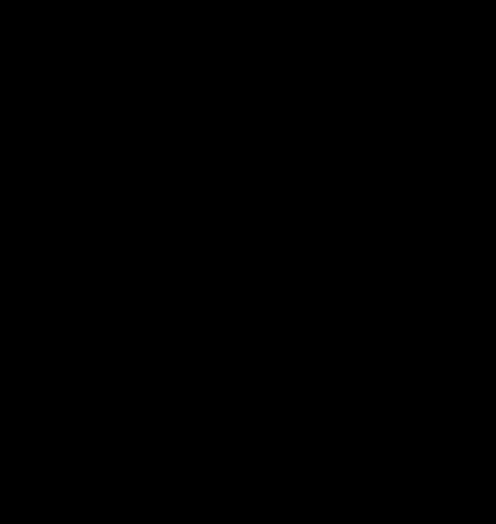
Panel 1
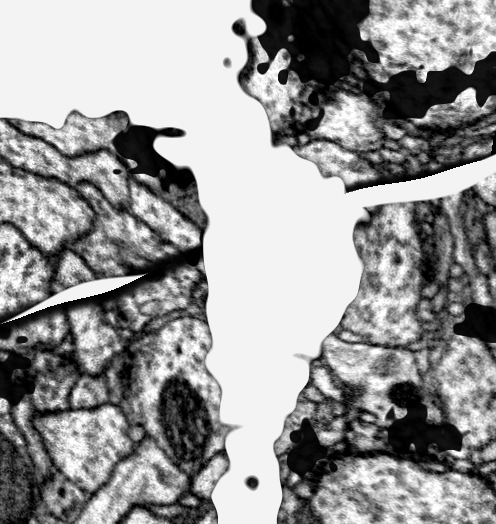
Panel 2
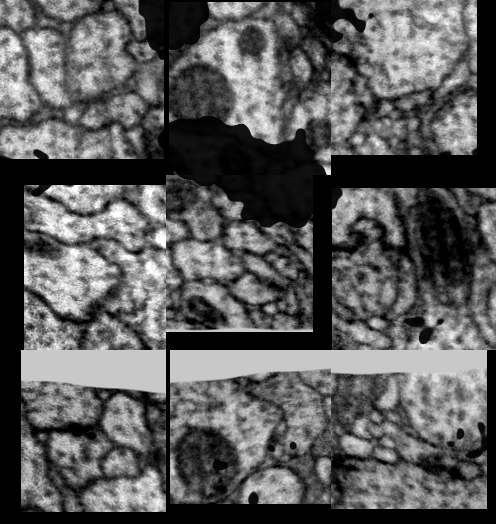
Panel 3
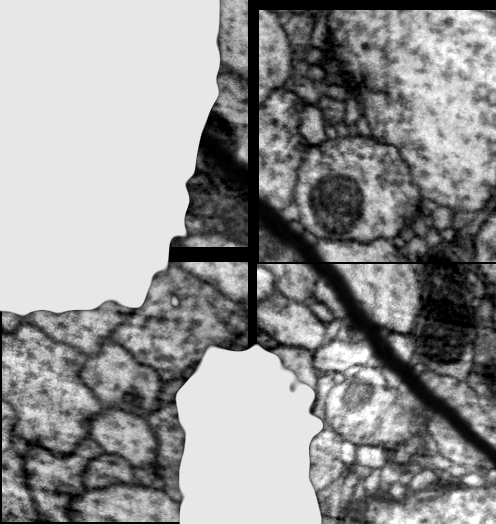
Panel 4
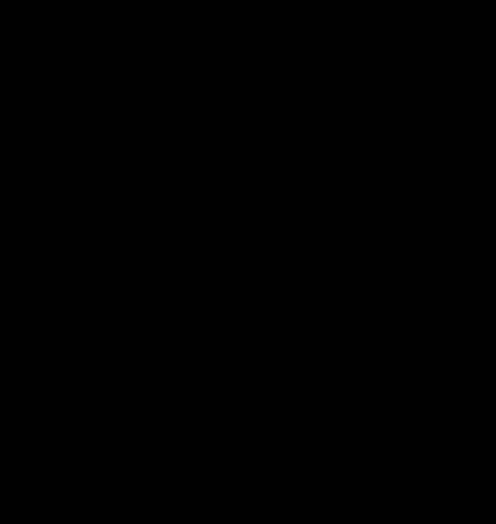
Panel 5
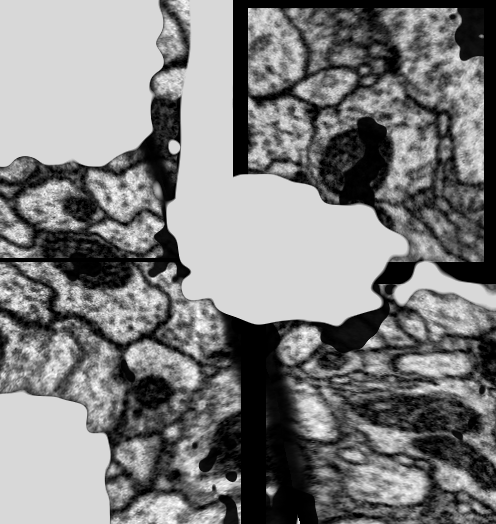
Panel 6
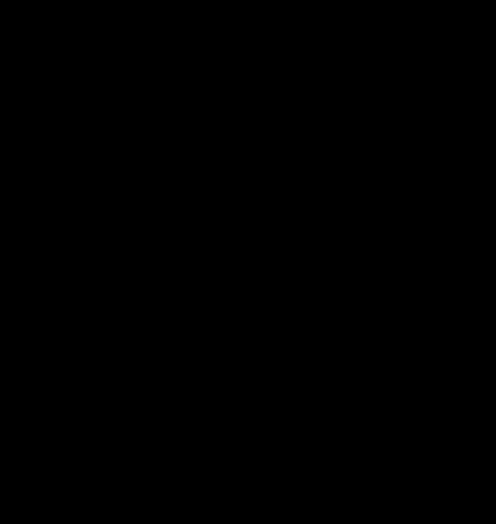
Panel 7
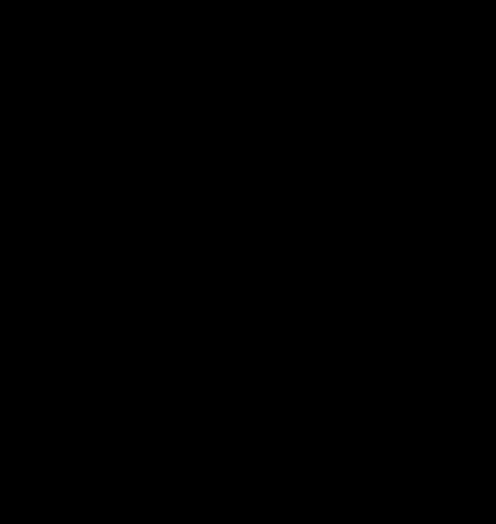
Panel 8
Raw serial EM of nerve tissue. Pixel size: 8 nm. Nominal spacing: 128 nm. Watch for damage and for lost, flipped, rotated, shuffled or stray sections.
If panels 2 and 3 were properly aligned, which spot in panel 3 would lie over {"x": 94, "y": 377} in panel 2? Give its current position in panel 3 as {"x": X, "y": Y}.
{"x": 120, "y": 439}

